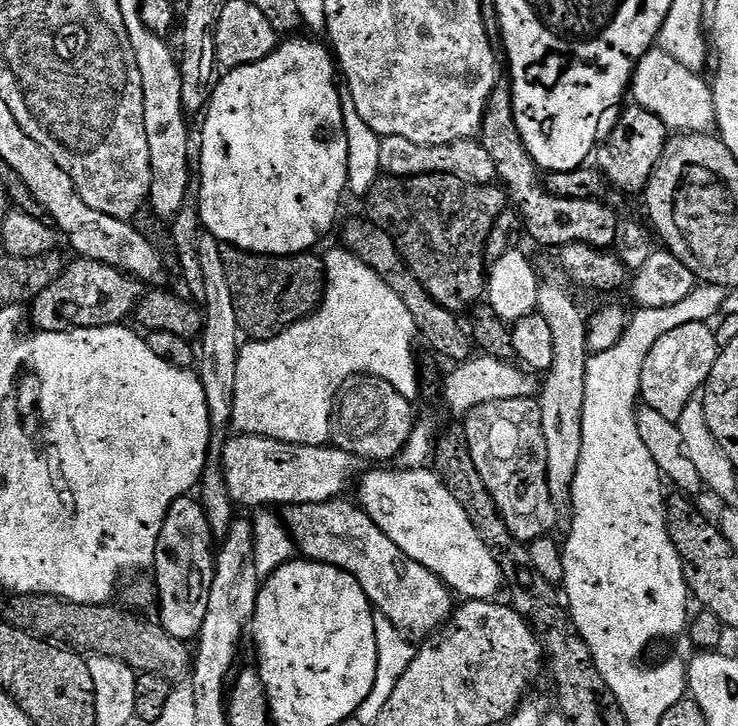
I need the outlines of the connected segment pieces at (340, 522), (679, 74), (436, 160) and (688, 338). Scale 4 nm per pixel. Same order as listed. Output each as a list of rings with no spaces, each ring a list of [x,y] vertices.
[[[337,498],[321,504],[294,504],[285,507],[282,519],[299,555],[315,560],[317,564],[329,564],[341,568],[343,572],[353,576],[368,595],[368,601],[371,602],[373,609],[379,615],[390,618],[390,622],[394,622],[394,626],[409,637],[427,638],[437,628],[447,625],[454,611],[454,603],[452,604],[454,596],[448,585],[433,572],[426,570],[426,566],[402,554],[402,550],[398,550],[398,546],[394,546],[394,542],[390,542],[390,538],[382,534],[382,530],[364,513],[364,509],[353,501],[352,504],[348,498]]]
[[[663,50],[647,52],[636,64],[632,72],[630,96],[633,96],[635,107],[650,110],[658,114],[662,122],[673,133],[707,132],[716,128],[716,111],[712,84],[703,80],[700,72],[686,70],[682,62],[670,58]]]
[[[385,136],[381,139],[381,173],[390,176],[421,176],[422,174],[450,174],[471,184],[491,184],[497,179],[492,149],[482,146],[479,139],[459,140],[442,146],[418,146],[406,138]]]
[[[690,322],[686,326],[678,326],[678,330],[670,330],[654,342],[654,350],[646,358],[646,366],[642,366],[642,382],[640,383],[640,400],[643,407],[658,410],[662,418],[680,420],[682,410],[708,383],[714,370],[714,362],[720,356],[721,341],[716,341],[712,333],[711,323]]]

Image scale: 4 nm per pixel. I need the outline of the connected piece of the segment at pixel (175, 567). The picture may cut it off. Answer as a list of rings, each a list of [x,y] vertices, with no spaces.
[[[195,495],[179,496],[177,500],[173,500],[167,505],[162,522],[162,534],[158,538],[156,547],[155,568],[158,613],[160,612],[158,623],[174,638],[185,642],[195,641],[202,630],[202,622],[206,622],[208,591],[212,585],[212,575],[216,572],[216,552],[214,551],[214,537],[210,530],[210,522],[206,522],[204,507]]]

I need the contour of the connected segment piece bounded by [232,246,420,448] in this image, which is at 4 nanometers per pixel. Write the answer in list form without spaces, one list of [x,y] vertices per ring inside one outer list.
[[[343,246],[330,249],[328,256],[323,257],[323,261],[326,273],[326,287],[324,299],[321,300],[319,308],[307,320],[300,320],[294,326],[287,328],[282,334],[278,334],[269,340],[248,342],[241,347],[240,357],[238,358],[238,378],[234,382],[236,397],[234,398],[234,414],[232,415],[232,428],[237,433],[246,436],[265,436],[266,438],[274,438],[291,444],[323,448],[329,443],[332,434],[334,405],[344,385],[354,376],[377,376],[383,380],[388,380],[390,386],[394,386],[394,390],[398,390],[398,394],[402,394],[402,398],[413,402],[419,401],[420,376],[416,373],[416,340],[418,344],[418,333],[414,318],[410,318],[410,310],[406,310],[402,298],[398,298],[398,294],[394,294],[394,290],[390,290],[390,286],[386,286],[386,282],[382,282],[382,278],[378,278],[378,274],[374,274],[374,270],[370,270],[370,266],[366,266],[366,262],[362,262],[362,258],[354,255]]]

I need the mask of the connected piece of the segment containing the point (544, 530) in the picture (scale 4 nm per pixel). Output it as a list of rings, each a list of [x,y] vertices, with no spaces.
[[[510,398],[502,402],[486,402],[463,417],[462,427],[466,438],[470,442],[470,454],[474,458],[474,466],[478,466],[478,474],[482,474],[482,482],[486,482],[486,490],[490,490],[490,498],[494,498],[494,502],[500,511],[500,516],[506,522],[510,534],[514,534],[514,538],[521,542],[531,542],[549,535],[553,531],[552,527],[556,524],[558,505],[552,499],[552,495],[548,489],[548,479],[546,478],[546,434],[542,434],[542,410],[539,403],[533,398]]]

